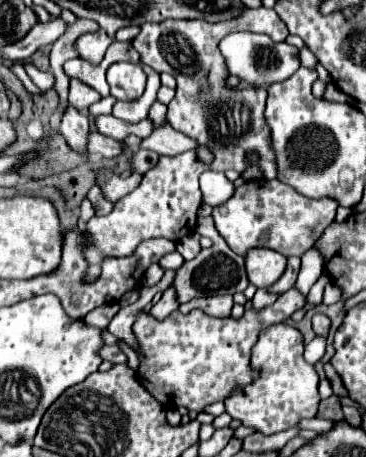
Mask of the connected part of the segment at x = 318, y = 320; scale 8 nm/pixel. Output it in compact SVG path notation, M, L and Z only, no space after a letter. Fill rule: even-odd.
M319 312L319 314L313 316L313 330L315 330L317 336L327 338L329 336L329 326L331 326L331 322L329 322L329 318L325 314Z

